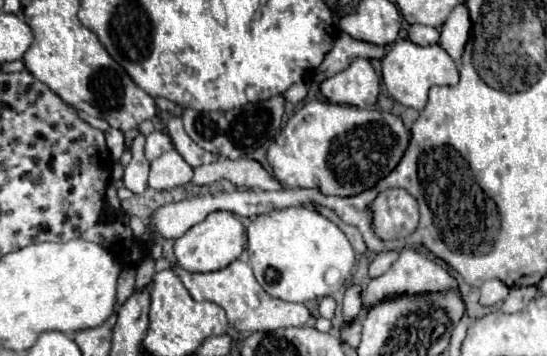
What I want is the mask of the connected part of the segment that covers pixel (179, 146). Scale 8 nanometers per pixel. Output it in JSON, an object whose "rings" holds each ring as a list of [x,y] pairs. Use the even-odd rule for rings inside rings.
{"rings":[[[171,116],[171,120],[167,122],[167,130],[169,130],[169,136],[171,136],[171,142],[173,142],[175,150],[183,156],[183,160],[191,168],[197,168],[197,166],[203,166],[203,164],[209,164],[209,162],[217,160],[217,154],[205,152],[201,146],[197,146],[187,136],[187,132],[183,130],[183,122],[181,122],[179,116]]]}

